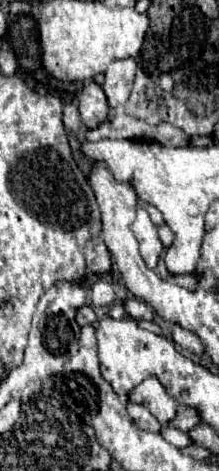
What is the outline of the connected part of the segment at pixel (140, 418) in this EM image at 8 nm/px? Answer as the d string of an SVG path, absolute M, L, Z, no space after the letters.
M127 401L127 411L129 411L131 419L135 421L135 425L137 425L139 429L153 431L153 433L159 433L159 431L161 431L159 421L149 413L149 409L147 409L145 405L137 405L137 403L129 403L129 401Z

